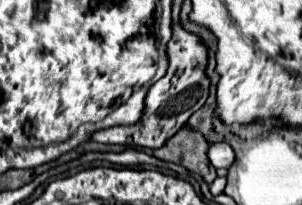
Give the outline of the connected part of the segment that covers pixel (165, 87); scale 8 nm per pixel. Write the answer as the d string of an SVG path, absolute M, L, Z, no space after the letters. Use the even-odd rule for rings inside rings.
M172 18L172 40L168 42L168 70L164 78L154 82L144 100L142 118L130 126L112 126L104 130L96 130L92 134L94 142L100 144L120 144L120 146L140 146L140 148L162 148L168 138L172 138L188 118L204 106L208 98L210 80L204 74L206 68L206 46L198 40L198 36L182 30L180 18Z

